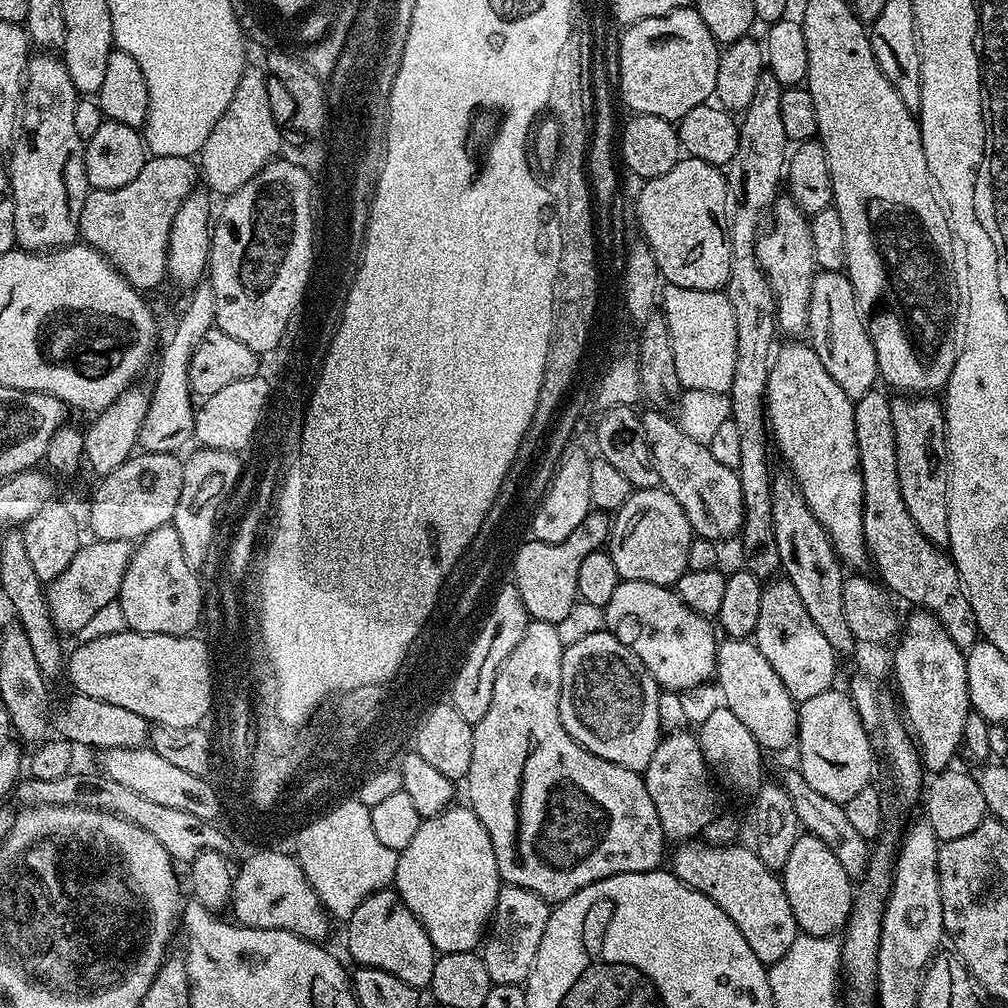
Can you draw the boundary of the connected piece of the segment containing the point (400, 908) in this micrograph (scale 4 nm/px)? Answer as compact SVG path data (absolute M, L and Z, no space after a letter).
M381 890L370 894L346 921L346 928L348 952L356 959L357 965L386 970L386 974L394 974L394 978L402 978L402 982L421 990L429 987L438 957L437 950L396 891Z

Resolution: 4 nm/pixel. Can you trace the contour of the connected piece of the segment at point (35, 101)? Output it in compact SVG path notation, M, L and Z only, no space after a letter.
M29 55L28 71L24 73L22 111L18 116L18 135L10 149L6 165L8 181L14 194L16 243L25 252L51 252L65 248L68 244L77 243L80 235L80 215L90 189L84 161L85 141L80 139L78 129L74 126L77 99L74 82L70 82L70 74L59 55Z

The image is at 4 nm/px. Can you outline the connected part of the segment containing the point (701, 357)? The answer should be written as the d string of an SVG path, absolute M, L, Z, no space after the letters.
M668 284L662 292L662 311L674 346L681 389L731 393L734 364L738 362L738 326L734 326L734 306L730 306L727 291L690 290Z

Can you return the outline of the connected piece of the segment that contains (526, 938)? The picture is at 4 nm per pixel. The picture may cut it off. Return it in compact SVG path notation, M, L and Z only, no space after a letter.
M513 884L501 887L492 911L490 938L482 944L482 957L492 984L523 985L527 981L538 958L538 946L542 946L542 934L546 934L549 911L548 901L538 894Z

